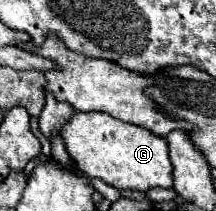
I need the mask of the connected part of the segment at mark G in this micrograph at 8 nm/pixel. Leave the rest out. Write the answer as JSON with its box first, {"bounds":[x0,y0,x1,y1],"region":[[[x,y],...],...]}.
{"bounds":[60,112,172,192],"region":[[[74,112],[62,124],[60,136],[76,168],[90,178],[104,180],[118,190],[128,188],[144,192],[156,186],[172,188],[172,164],[168,160],[166,138],[142,126],[116,120],[102,112]]]}

